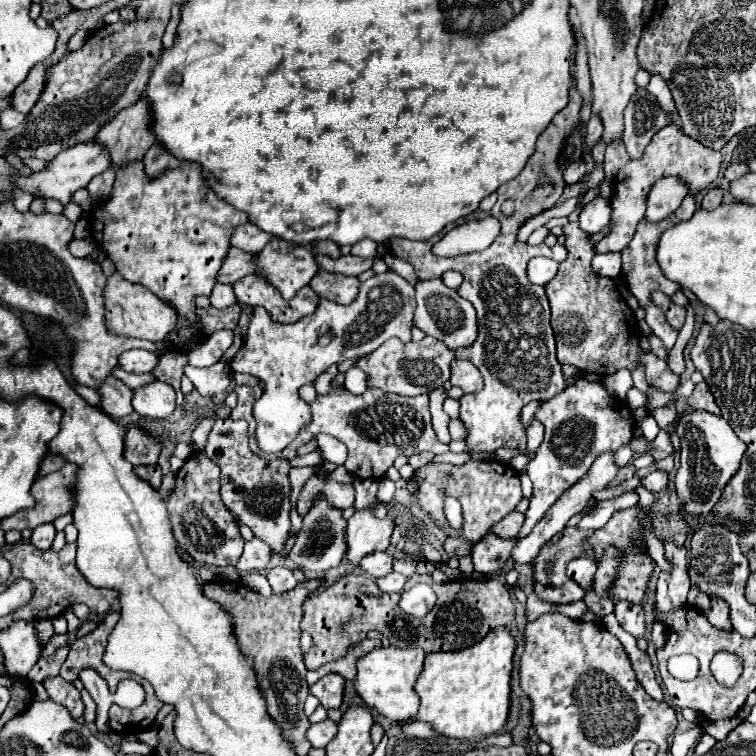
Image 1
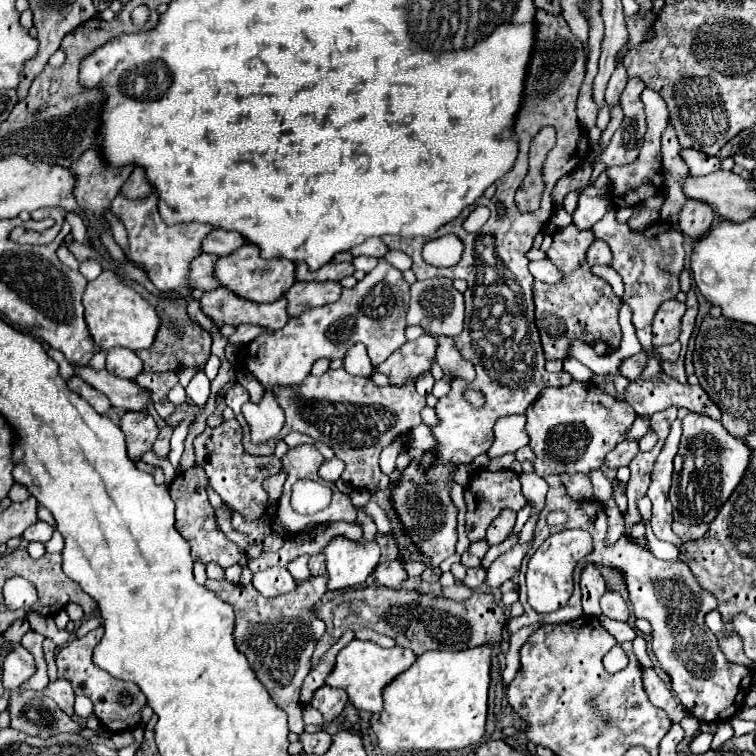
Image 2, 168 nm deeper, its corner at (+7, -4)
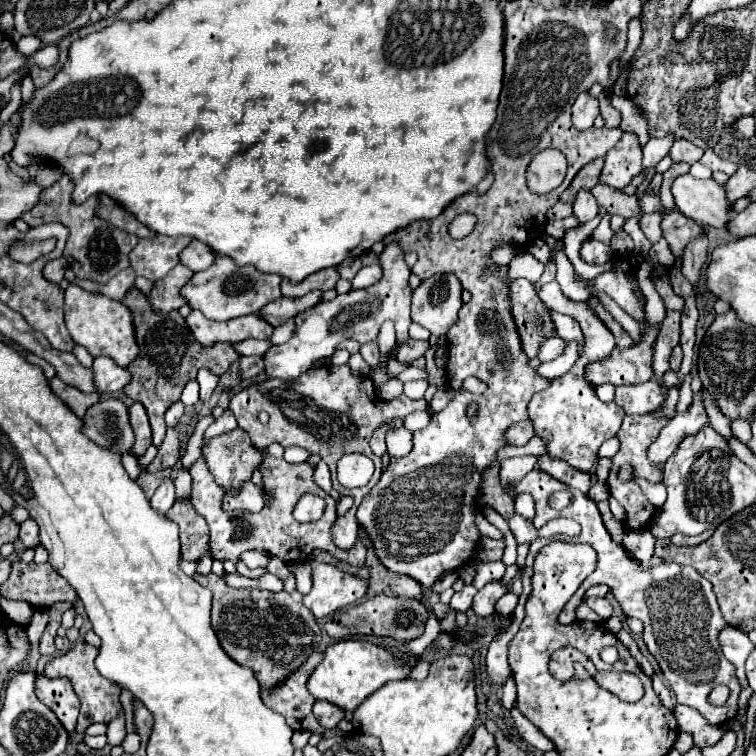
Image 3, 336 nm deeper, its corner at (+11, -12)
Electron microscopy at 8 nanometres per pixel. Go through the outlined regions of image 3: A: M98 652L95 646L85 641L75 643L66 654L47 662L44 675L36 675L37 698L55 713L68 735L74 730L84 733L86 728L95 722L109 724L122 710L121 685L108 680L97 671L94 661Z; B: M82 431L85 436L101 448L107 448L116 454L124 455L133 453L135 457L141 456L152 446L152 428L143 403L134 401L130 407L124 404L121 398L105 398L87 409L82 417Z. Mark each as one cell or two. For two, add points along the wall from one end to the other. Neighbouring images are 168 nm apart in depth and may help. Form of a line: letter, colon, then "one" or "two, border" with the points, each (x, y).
A: two, border (44, 675), (51, 678), (63, 676), (69, 681), (79, 703), (76, 729)
B: two, border (129, 407), (128, 416), (133, 433), (132, 452)

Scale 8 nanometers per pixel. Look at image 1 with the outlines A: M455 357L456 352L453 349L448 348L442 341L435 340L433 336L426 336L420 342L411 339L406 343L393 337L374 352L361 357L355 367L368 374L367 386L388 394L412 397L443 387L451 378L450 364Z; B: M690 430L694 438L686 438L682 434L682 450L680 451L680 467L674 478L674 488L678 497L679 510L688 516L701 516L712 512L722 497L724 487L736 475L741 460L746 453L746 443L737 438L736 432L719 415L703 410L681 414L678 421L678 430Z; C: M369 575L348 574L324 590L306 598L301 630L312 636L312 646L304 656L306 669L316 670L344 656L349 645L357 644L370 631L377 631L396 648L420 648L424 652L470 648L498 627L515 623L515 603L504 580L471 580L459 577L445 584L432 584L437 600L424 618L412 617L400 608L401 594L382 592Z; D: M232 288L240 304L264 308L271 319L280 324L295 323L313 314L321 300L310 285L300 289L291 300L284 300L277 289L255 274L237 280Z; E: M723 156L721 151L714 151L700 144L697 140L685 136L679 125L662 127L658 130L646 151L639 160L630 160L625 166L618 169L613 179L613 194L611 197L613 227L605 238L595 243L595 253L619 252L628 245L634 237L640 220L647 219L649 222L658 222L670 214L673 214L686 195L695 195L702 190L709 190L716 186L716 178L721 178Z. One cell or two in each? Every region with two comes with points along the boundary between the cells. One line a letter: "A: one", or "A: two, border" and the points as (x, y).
A: one
B: one
C: one
D: one
E: two, border (689, 194), (678, 177), (661, 177), (648, 192), (644, 218)

